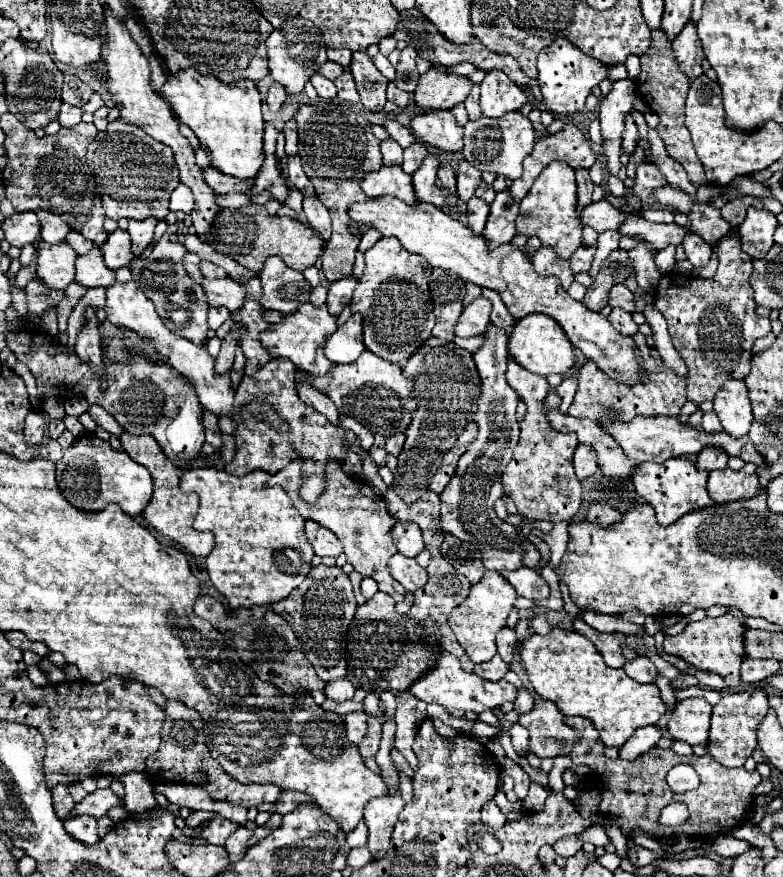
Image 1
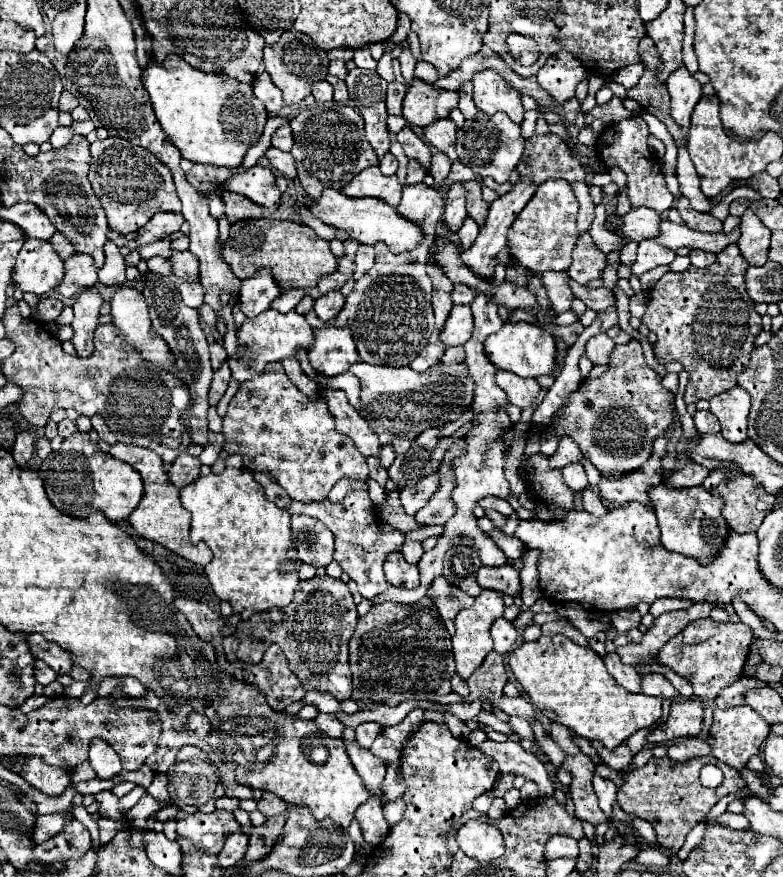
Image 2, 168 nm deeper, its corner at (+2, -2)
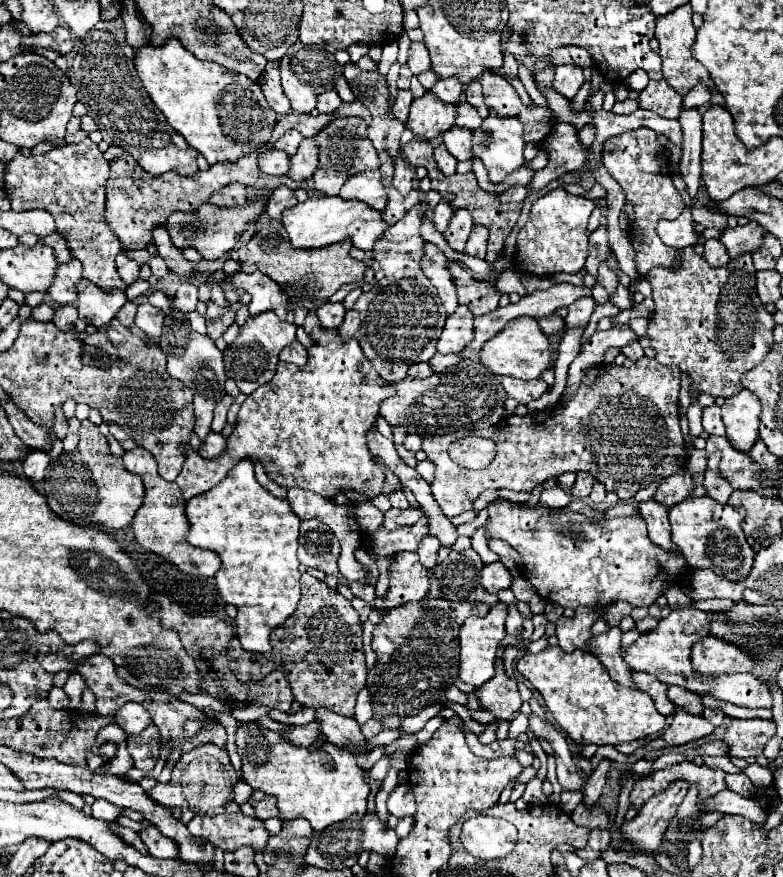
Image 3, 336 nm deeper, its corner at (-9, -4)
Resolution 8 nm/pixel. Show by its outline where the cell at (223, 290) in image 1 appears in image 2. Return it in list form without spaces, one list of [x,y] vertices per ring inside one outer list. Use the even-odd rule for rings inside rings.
[[[182,282],[178,286],[178,292],[182,296],[182,302],[190,308],[200,308],[204,304],[204,288],[200,282]]]

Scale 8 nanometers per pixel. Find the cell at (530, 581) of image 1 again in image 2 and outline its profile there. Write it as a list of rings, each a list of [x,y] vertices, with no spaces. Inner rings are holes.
[[[504,564],[500,568],[482,566],[476,574],[476,580],[478,580],[480,588],[484,588],[484,590],[498,590],[498,592],[504,592],[510,596],[514,596],[516,592],[522,590],[518,570],[510,564]]]

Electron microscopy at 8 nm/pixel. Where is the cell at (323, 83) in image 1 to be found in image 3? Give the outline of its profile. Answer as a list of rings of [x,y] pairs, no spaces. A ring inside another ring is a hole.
[[[327,90],[327,92],[319,94],[319,98],[317,98],[317,110],[321,114],[329,114],[329,112],[337,110],[339,106],[341,106],[341,98],[335,90]]]

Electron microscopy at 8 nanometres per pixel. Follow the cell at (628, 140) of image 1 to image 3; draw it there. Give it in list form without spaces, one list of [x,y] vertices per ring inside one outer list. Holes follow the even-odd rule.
[[[637,128],[607,138],[603,144],[603,164],[607,172],[623,188],[627,202],[631,202],[635,208],[635,222],[631,224],[631,236],[635,238],[631,238],[631,244],[637,254],[635,256],[637,272],[645,276],[653,266],[677,266],[675,264],[677,250],[671,250],[659,240],[655,226],[659,218],[667,220],[677,218],[683,212],[685,202],[671,182],[669,158],[665,156],[665,150],[657,144],[657,134],[651,128]]]

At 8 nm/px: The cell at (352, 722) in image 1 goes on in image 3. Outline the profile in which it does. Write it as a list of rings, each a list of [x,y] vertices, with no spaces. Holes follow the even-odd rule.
[[[313,720],[309,724],[305,724],[305,726],[287,728],[283,732],[283,736],[287,736],[287,740],[293,742],[293,744],[297,744],[297,746],[311,746],[311,744],[315,744],[323,736],[321,722],[319,720]]]

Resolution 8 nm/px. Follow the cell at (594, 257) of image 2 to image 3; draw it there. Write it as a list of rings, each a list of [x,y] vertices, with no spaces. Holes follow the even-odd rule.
[[[605,262],[599,264],[599,274],[597,274],[597,284],[601,284],[609,294],[615,292],[617,288],[617,276],[607,268]]]

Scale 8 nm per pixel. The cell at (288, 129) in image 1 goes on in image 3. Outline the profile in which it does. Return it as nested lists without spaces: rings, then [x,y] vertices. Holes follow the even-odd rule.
[[[289,130],[289,132],[285,132],[285,134],[275,142],[275,148],[279,148],[279,150],[283,150],[283,152],[287,152],[287,154],[293,156],[295,150],[299,148],[301,140],[303,140],[303,136],[301,136],[297,130]]]

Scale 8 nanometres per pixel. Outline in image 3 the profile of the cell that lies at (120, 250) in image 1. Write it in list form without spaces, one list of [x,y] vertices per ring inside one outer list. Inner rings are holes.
[[[125,252],[117,254],[117,270],[127,286],[139,278],[139,264],[135,260],[131,260]]]

